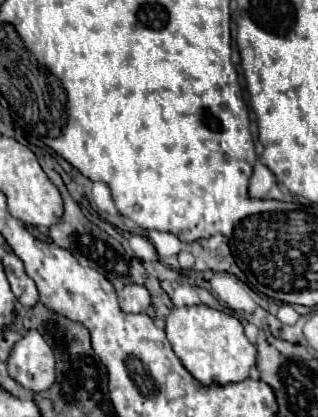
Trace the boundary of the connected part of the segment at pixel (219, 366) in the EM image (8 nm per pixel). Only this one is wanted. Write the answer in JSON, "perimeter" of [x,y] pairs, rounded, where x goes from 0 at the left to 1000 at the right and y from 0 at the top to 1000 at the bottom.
{"perimeter":[[[660,734],[547,739],[522,763],[522,811],[572,878],[635,926],[761,916],[786,902],[786,882],[805,868],[805,830],[792,830],[767,806],[767,782],[736,758]]]}

